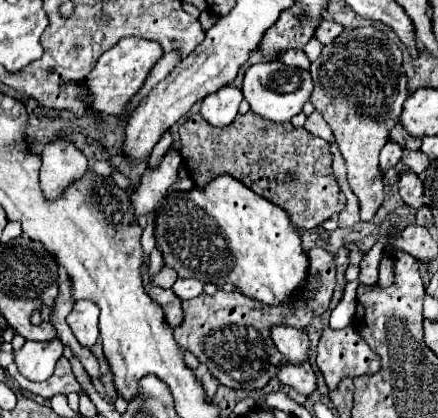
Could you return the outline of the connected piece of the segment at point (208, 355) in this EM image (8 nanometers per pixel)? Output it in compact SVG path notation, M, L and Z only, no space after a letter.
M311 248L309 252L309 282L303 288L303 296L297 298L297 308L295 306L265 306L253 298L247 298L241 292L215 292L213 296L209 294L199 294L197 298L185 300L183 302L183 312L185 312L185 320L181 324L181 328L173 328L175 332L175 340L183 350L189 350L197 356L197 360L201 364L205 364L209 368L209 372L219 380L219 384L229 386L233 390L261 390L267 386L267 382L271 378L277 376L277 368L283 362L281 352L277 352L271 336L269 336L269 328L283 324L283 326L295 326L295 328L305 328L313 316L323 314L329 308L331 296L333 296L333 288L335 288L335 260L333 254L329 254L323 248Z

